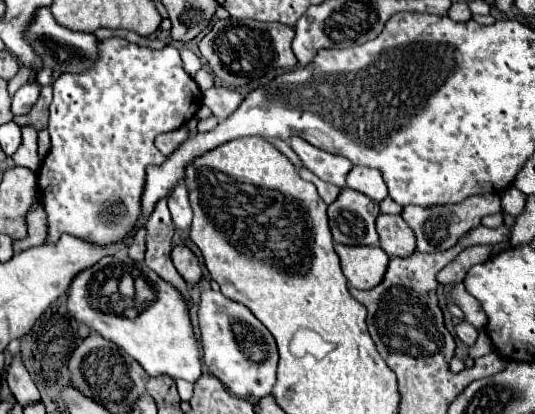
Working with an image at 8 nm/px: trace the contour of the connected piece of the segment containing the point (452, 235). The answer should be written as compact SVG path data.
M487 193L487 195L473 195L457 205L445 205L445 207L427 207L425 209L425 207L417 207L417 205L407 205L403 209L401 217L407 221L407 225L413 229L413 233L417 237L417 251L425 253L425 251L447 251L447 249L455 247L465 233L479 227L481 217L499 213L499 211L501 211L499 195Z

